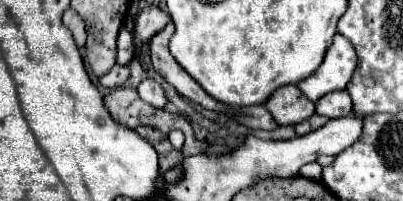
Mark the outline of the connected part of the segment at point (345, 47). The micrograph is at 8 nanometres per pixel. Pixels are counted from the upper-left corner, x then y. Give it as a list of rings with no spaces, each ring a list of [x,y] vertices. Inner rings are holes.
[[[335,34],[331,46],[327,48],[323,64],[297,86],[309,100],[317,102],[323,94],[345,88],[347,82],[351,80],[355,66],[357,66],[355,48],[341,34]]]

